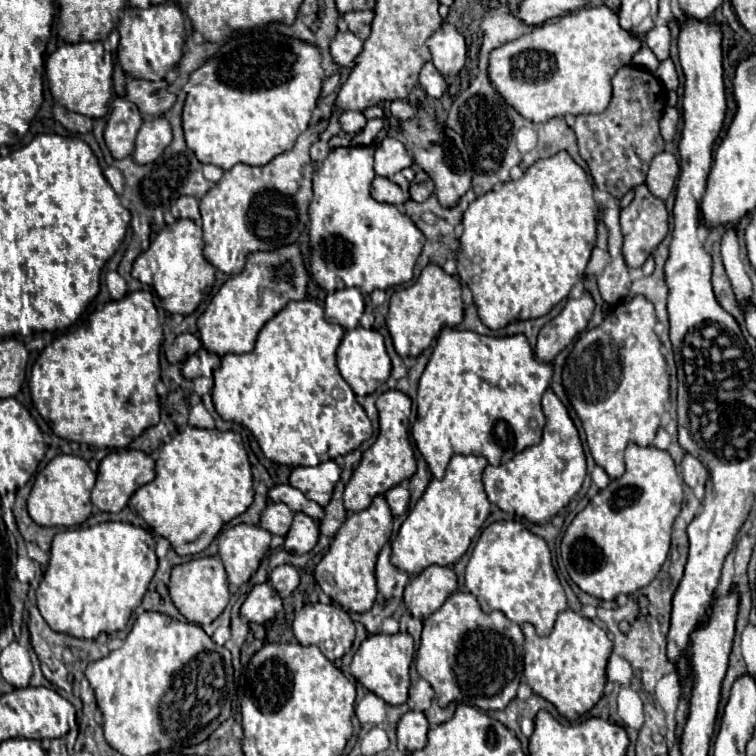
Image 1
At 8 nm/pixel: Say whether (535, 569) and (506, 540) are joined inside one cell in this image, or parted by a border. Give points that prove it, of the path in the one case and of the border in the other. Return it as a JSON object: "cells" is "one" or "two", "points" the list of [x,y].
{"cells":"one","points":[[517,555]]}

